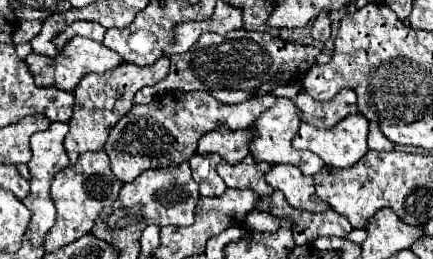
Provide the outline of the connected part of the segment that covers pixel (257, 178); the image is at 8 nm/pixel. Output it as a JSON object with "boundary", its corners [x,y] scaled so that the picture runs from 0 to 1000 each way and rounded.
{"boundary":[[[570,598],[557,629],[529,637],[510,622],[501,637],[501,668],[520,699],[524,722],[538,730],[580,730],[594,753],[626,753],[630,722],[612,699],[612,668],[626,653],[621,629],[594,629],[580,598]]]}

